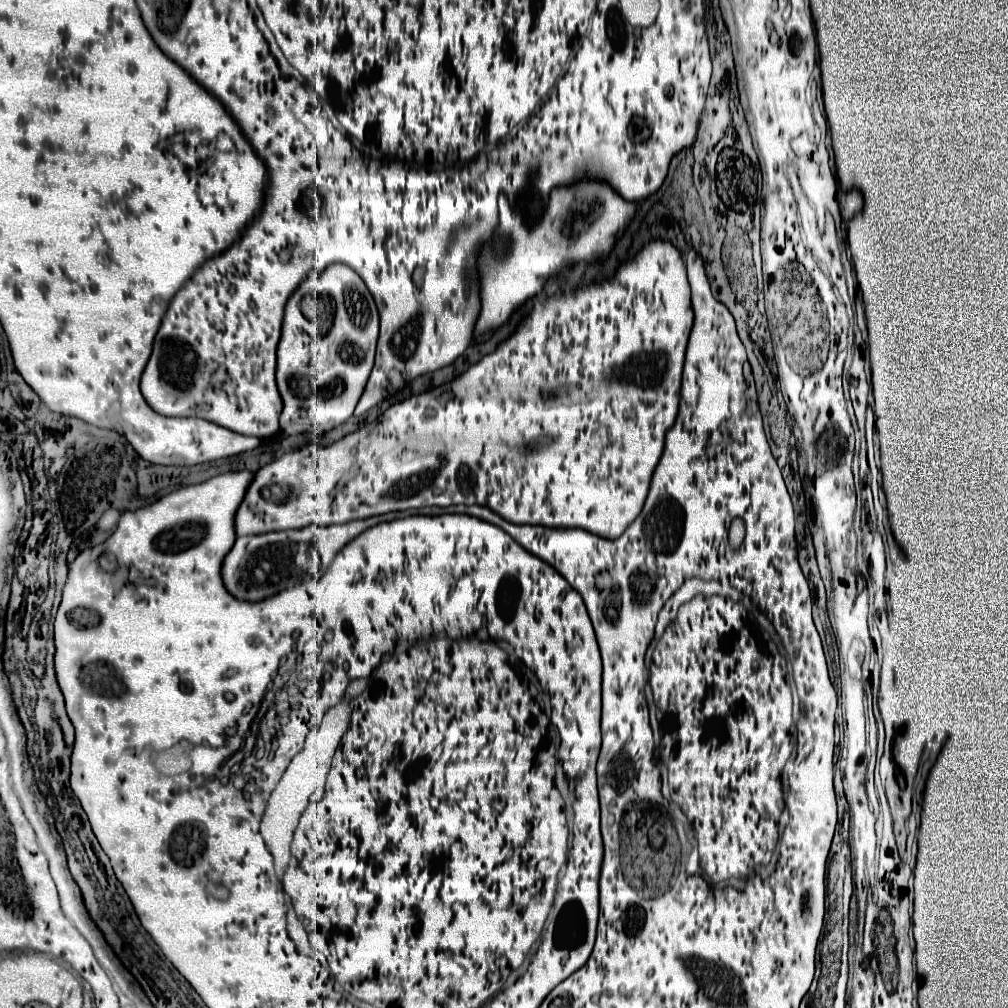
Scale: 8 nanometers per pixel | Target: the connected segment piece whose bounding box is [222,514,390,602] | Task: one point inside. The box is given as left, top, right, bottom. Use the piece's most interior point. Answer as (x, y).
(257, 564)

